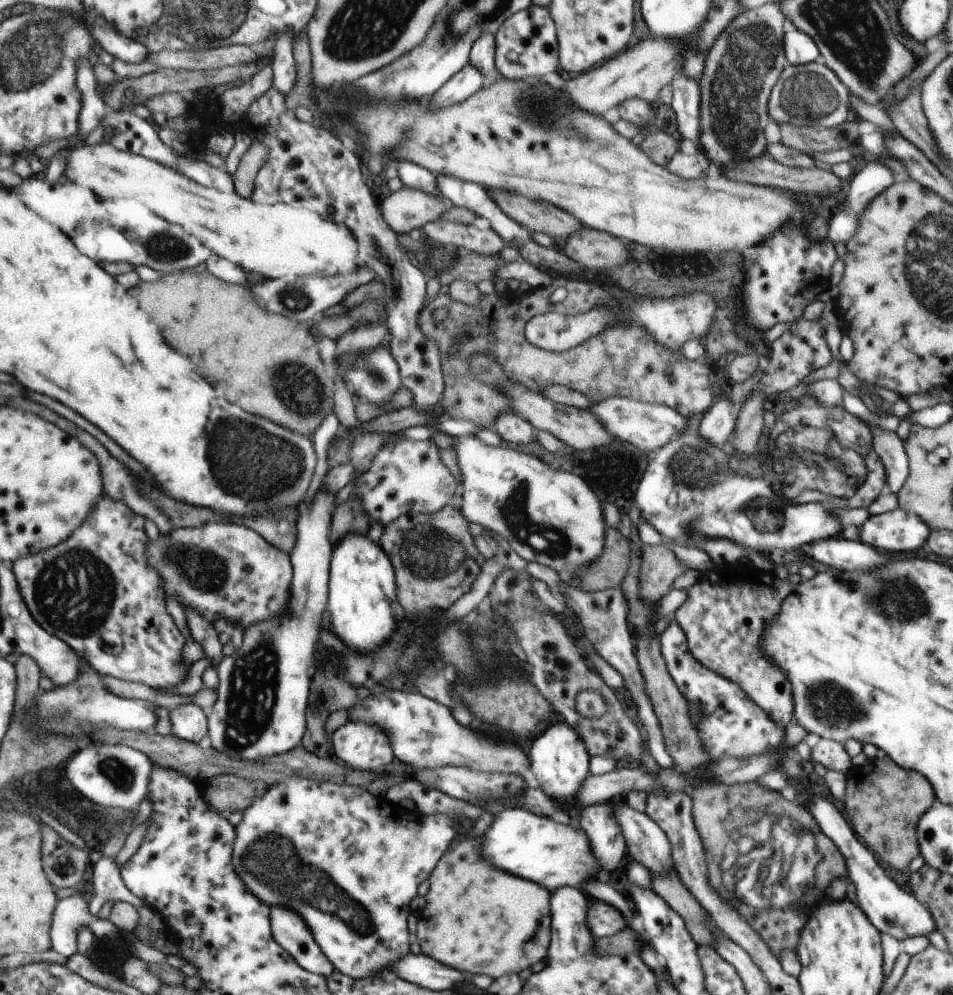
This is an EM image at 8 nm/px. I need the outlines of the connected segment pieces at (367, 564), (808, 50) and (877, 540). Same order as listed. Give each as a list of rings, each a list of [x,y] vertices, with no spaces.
[[[347,533],[339,544],[334,544],[331,559],[331,608],[327,608],[325,628],[331,628],[339,638],[351,648],[351,652],[371,652],[373,648],[381,647],[391,637],[397,637],[395,622],[397,616],[393,612],[395,604],[394,570],[383,549],[371,541],[367,534]]]
[[[789,19],[782,28],[784,35],[782,36],[782,45],[784,48],[784,57],[789,65],[804,65],[807,62],[815,62],[817,58],[817,44],[814,40],[809,40],[810,36],[796,29]]]
[[[899,507],[892,511],[871,515],[857,528],[862,543],[867,543],[886,554],[913,552],[931,534],[931,528],[921,517]]]

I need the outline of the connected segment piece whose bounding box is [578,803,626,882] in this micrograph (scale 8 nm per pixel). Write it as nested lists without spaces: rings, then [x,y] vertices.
[[[597,803],[579,808],[579,826],[586,832],[588,841],[591,844],[592,855],[598,860],[604,878],[613,882],[611,874],[615,874],[617,864],[621,860],[621,848],[625,850],[626,842],[623,842],[623,832],[618,822],[614,819],[614,812],[607,803]]]

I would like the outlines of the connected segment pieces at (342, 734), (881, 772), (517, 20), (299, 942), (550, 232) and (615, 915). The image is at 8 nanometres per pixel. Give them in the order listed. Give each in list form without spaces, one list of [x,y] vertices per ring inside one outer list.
[[[347,721],[331,735],[333,756],[347,766],[359,770],[370,770],[379,774],[381,766],[389,764],[393,760],[391,744],[386,732],[377,725],[365,721]]]
[[[887,755],[882,759],[868,759],[866,763],[852,766],[845,773],[843,810],[852,831],[878,858],[895,870],[905,871],[911,858],[915,858],[915,824],[934,804],[934,789],[926,778],[917,772],[899,768]]]
[[[530,5],[511,15],[494,34],[495,70],[499,77],[515,80],[542,80],[557,68],[557,39],[554,22],[545,7]]]
[[[275,905],[270,909],[275,940],[296,955],[303,968],[327,978],[335,974],[335,964],[315,940],[307,921],[297,911],[285,905]]]
[[[505,191],[490,192],[494,203],[505,216],[525,227],[531,234],[543,232],[555,243],[562,243],[567,240],[567,236],[575,235],[584,227],[570,213],[551,204],[543,204],[541,201]]]
[[[593,900],[587,912],[586,925],[593,939],[617,934],[626,926],[624,916],[613,905]]]

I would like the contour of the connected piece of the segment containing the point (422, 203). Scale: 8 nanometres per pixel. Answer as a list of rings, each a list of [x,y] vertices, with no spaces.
[[[401,187],[377,205],[387,226],[396,235],[401,235],[439,218],[443,212],[441,199],[440,195],[428,195],[420,190]]]

